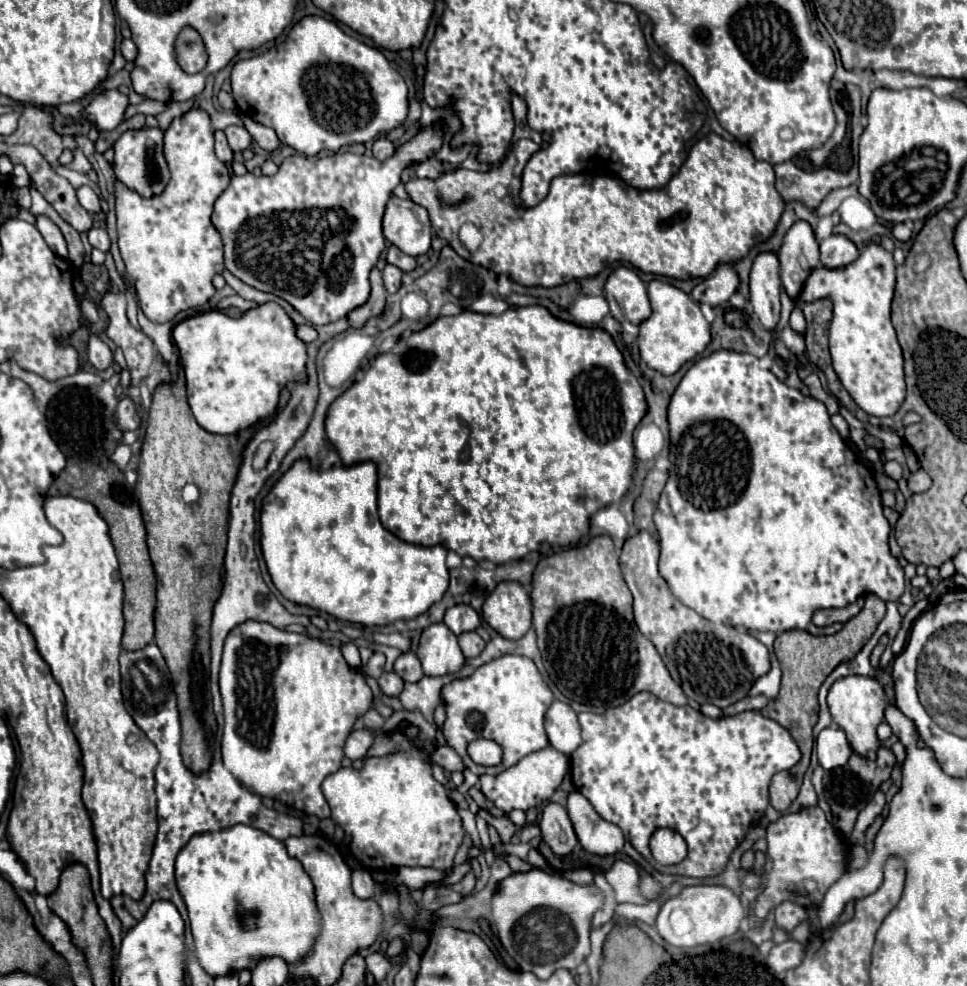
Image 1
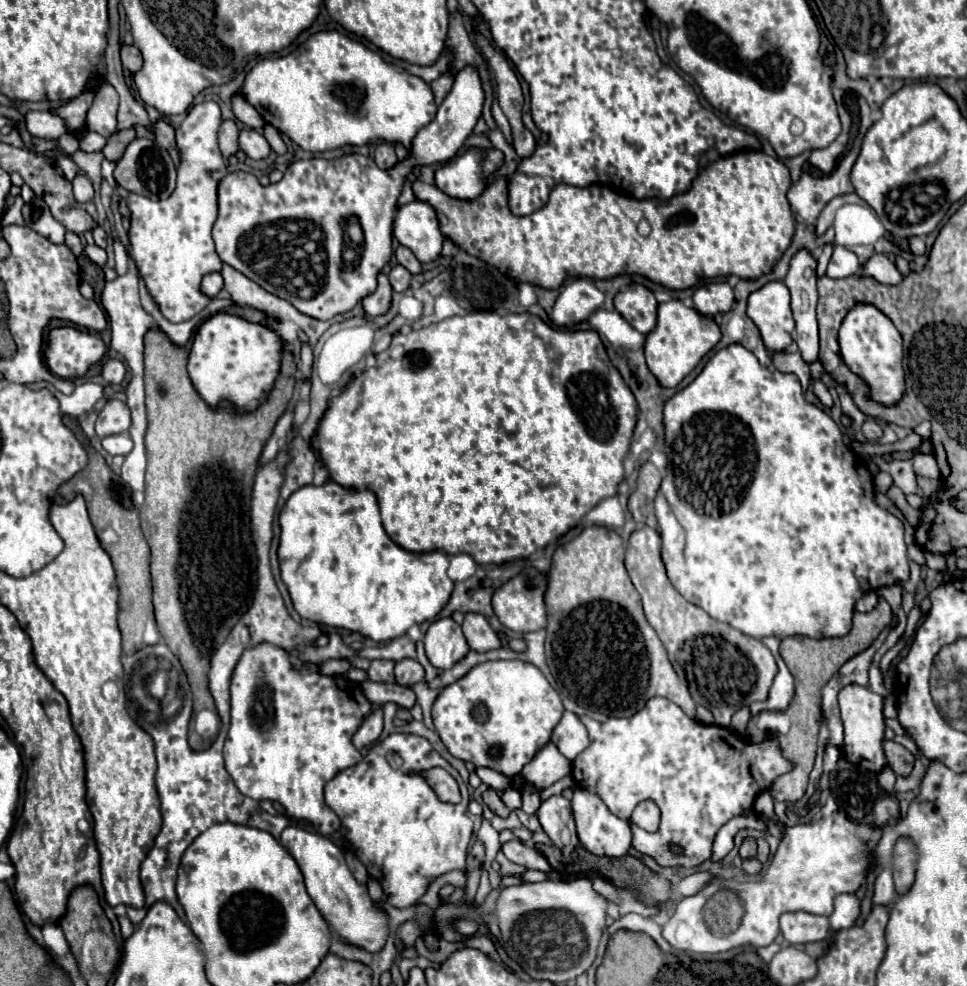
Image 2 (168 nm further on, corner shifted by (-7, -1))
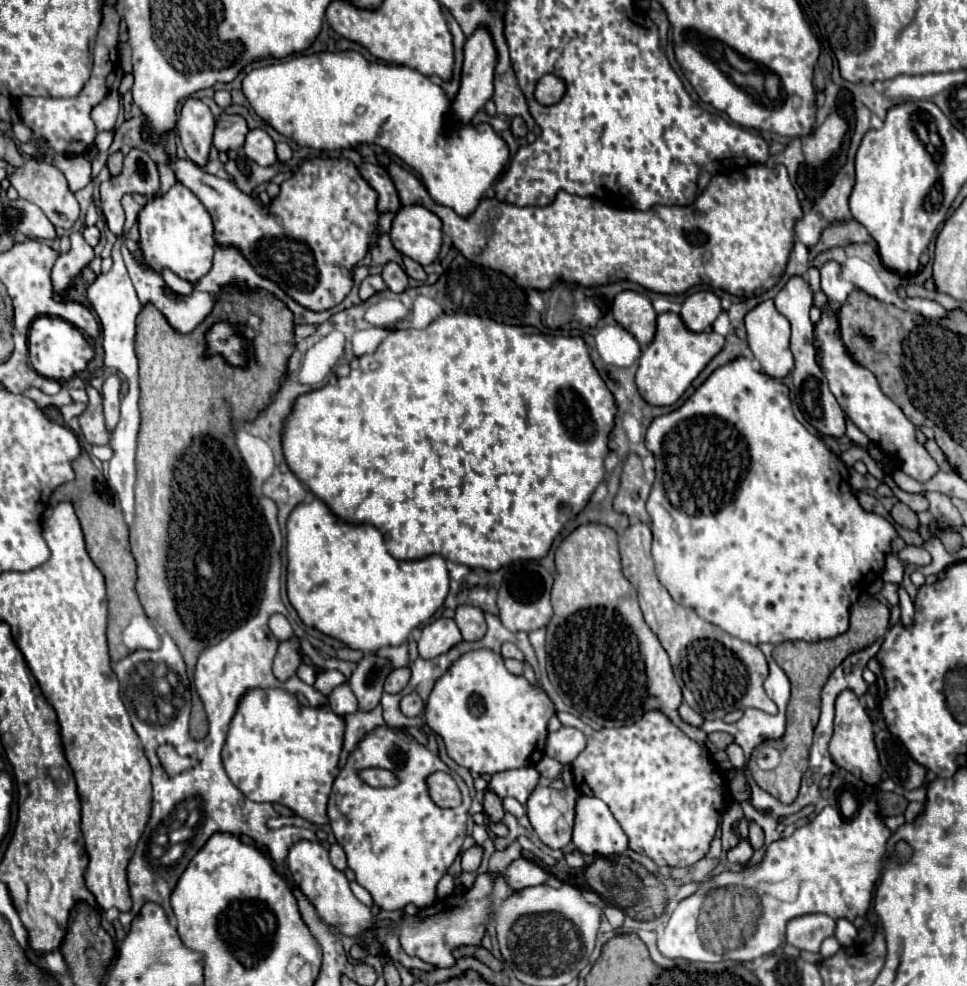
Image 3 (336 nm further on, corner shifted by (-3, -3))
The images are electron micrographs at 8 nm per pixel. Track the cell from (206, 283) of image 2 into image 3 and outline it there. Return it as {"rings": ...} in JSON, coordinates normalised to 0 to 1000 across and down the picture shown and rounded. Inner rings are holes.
{"rings":[[[168,275],[168,281],[170,281],[172,289],[174,289],[178,295],[188,297],[188,299],[199,299],[199,295],[201,295],[201,287],[182,281],[178,275]]]}

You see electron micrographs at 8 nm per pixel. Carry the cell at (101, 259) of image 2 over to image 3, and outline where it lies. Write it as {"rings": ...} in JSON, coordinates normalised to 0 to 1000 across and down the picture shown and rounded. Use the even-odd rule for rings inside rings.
{"rings":[[[74,236],[72,244],[74,244],[72,255],[68,259],[62,259],[54,273],[54,285],[58,297],[66,295],[66,287],[72,287],[97,263],[97,253],[87,244],[85,236]]]}

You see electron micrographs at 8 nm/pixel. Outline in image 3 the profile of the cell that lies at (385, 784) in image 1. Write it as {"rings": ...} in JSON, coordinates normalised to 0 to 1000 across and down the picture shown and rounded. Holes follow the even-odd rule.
{"rings":[[[399,735],[387,739],[378,749],[370,754],[360,774],[347,788],[341,810],[339,810],[341,839],[345,843],[347,853],[354,857],[354,861],[360,867],[360,879],[366,883],[368,894],[376,902],[383,904],[387,916],[399,924],[418,922],[422,916],[430,920],[445,920],[449,916],[451,896],[455,894],[457,887],[463,885],[469,871],[476,867],[478,853],[482,849],[482,823],[484,820],[486,820],[486,806],[480,792],[453,766],[443,762],[438,756],[430,754],[430,749],[426,749],[420,741],[399,737]],[[378,778],[395,778],[395,780],[407,782],[414,790],[414,796],[397,798],[397,800],[378,796],[370,788],[370,782]],[[449,782],[461,782],[469,788],[469,792],[474,794],[478,802],[478,816],[469,820],[455,820],[453,816],[449,816],[449,812],[441,804],[441,788]]]}

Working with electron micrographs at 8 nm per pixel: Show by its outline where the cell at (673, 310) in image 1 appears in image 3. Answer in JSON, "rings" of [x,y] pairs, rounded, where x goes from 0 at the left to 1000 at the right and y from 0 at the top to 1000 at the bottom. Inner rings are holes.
{"rings":[[[683,317],[676,344],[664,354],[658,390],[662,401],[672,411],[695,411],[732,370],[732,366],[747,354],[749,342],[738,336],[714,336],[701,317]]]}

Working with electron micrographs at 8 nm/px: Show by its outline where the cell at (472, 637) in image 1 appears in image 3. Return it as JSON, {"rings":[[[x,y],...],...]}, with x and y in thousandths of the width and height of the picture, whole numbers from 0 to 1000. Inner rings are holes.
{"rings":[[[488,614],[474,616],[469,630],[472,630],[480,650],[496,650],[503,642],[501,622],[494,616],[488,616]]]}

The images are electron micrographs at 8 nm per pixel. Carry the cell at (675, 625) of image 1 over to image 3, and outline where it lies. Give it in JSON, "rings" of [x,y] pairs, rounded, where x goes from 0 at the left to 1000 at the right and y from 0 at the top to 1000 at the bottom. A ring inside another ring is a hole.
{"rings":[[[666,530],[651,532],[641,545],[641,565],[645,585],[658,595],[662,618],[670,636],[678,642],[685,656],[689,658],[697,681],[703,681],[703,697],[707,711],[724,723],[728,729],[747,729],[751,723],[761,719],[782,717],[792,723],[802,723],[802,715],[790,701],[790,689],[794,687],[794,672],[790,662],[771,650],[765,650],[745,636],[728,630],[714,616],[701,614],[689,595],[680,589],[674,571],[674,541]]]}

